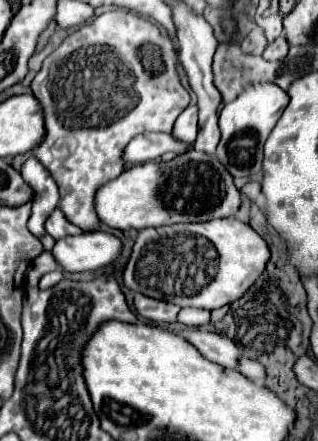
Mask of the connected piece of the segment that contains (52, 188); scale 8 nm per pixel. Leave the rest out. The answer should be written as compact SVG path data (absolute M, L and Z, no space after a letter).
M31 156L21 166L21 176L37 192L37 198L33 200L33 214L29 218L29 230L31 230L33 236L43 238L47 234L45 232L45 222L59 204L57 182L53 180L49 170L45 170L45 166L35 156Z

